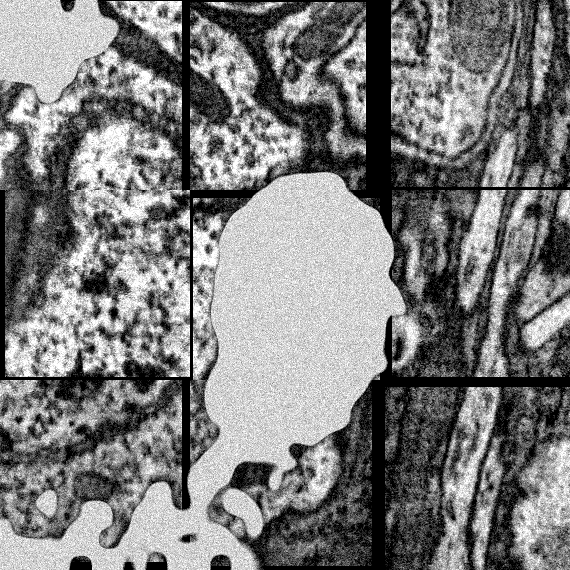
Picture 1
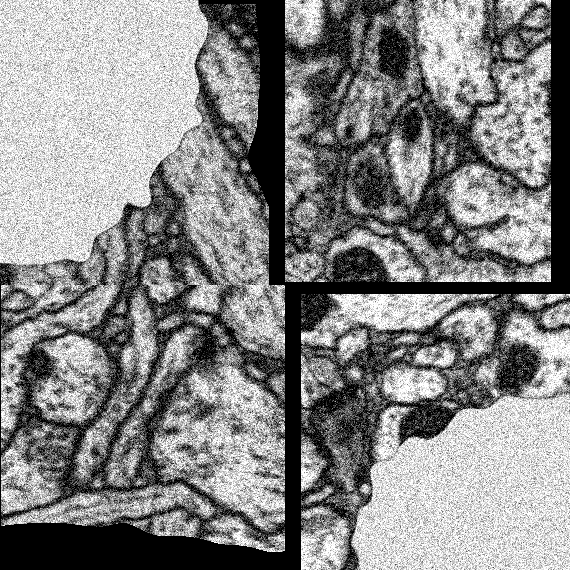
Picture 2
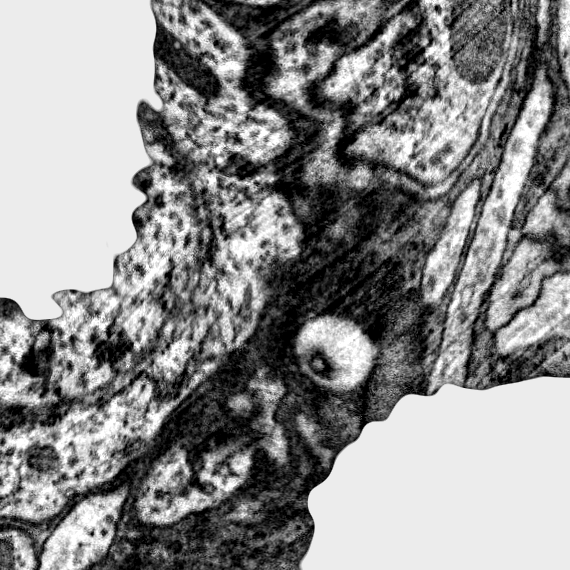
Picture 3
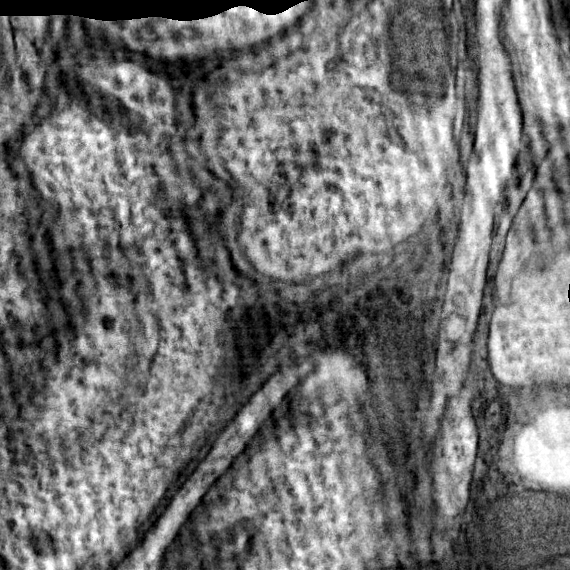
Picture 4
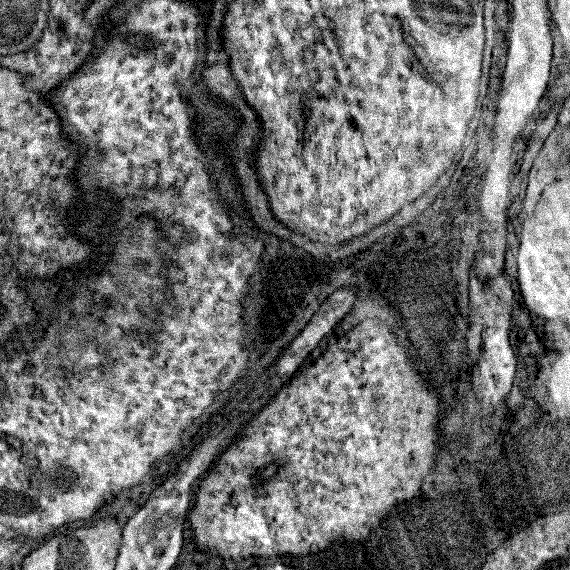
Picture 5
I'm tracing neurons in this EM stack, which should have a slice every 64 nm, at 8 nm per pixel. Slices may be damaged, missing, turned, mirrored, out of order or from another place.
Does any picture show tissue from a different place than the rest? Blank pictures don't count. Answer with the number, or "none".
2

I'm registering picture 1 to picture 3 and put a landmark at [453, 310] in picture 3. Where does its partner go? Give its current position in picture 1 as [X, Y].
[494, 288]

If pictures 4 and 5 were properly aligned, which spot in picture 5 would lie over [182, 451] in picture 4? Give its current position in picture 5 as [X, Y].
[220, 394]

